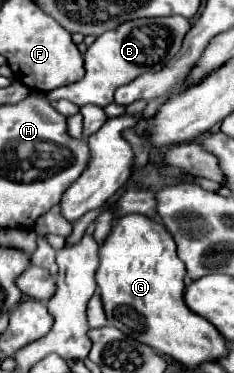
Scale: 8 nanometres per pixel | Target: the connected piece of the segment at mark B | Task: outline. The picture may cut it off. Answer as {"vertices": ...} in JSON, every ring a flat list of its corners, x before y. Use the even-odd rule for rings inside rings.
{"vertices":[[170,16,170,18,130,20,118,26,116,30,100,34,94,40,94,44,88,46,88,50,84,52,86,76,72,86,56,88,52,92,52,100,66,98,76,106,96,104,100,108,106,108,108,104,114,102,114,90,118,90,118,86,130,84,134,78,138,78,144,72,158,72,164,66,164,62,174,58,188,30,190,30,190,22,186,18]]}

